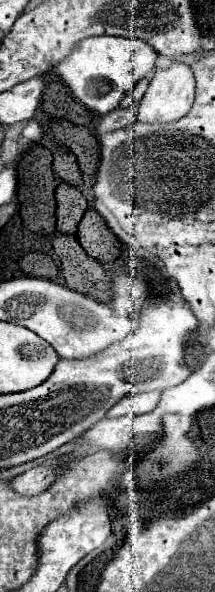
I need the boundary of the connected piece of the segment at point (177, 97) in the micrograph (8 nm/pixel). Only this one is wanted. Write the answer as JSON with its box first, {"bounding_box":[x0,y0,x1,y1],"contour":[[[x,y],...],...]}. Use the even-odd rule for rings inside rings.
{"bounding_box":[138,63,194,123],"contour":[[[174,63],[168,69],[156,69],[146,95],[140,101],[138,121],[142,123],[172,123],[188,115],[194,103],[194,75],[184,63]]]}

